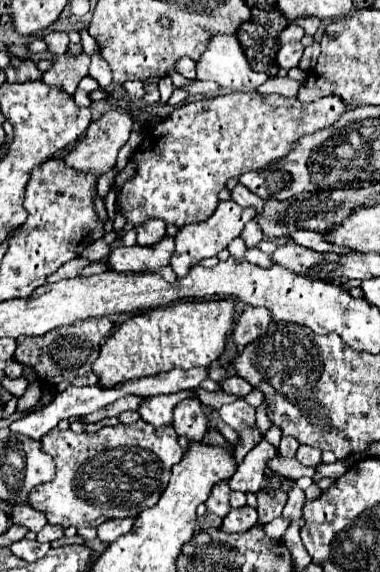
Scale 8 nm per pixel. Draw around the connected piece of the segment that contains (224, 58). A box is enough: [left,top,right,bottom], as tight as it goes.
[197,36,267,90]

